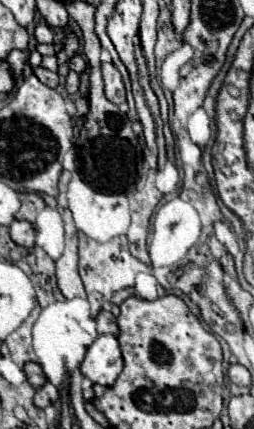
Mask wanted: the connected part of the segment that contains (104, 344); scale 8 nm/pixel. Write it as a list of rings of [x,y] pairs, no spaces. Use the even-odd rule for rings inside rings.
[[[98,335],[98,339],[88,347],[80,371],[92,381],[104,387],[112,385],[122,371],[120,347],[114,335]]]

